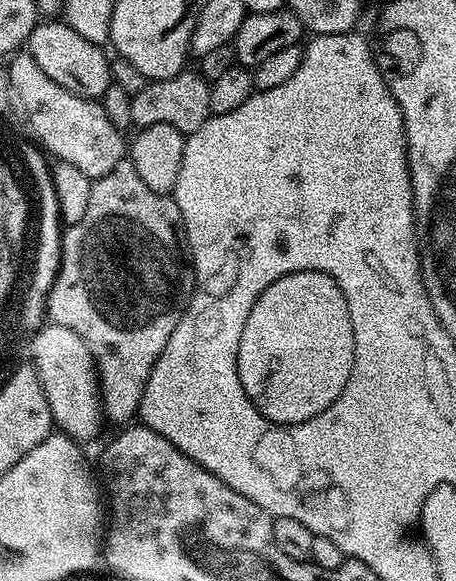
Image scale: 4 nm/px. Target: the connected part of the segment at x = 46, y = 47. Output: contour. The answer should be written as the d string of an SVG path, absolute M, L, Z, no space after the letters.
M49 18L44 22L38 22L29 35L27 50L35 58L35 62L39 62L43 74L47 74L47 78L51 78L51 82L59 82L59 86L63 86L63 90L67 90L71 94L100 101L109 88L111 83L111 60L110 57L105 57L106 49L95 42L87 42L87 38L82 38L76 30L71 30L71 26L60 19Z

